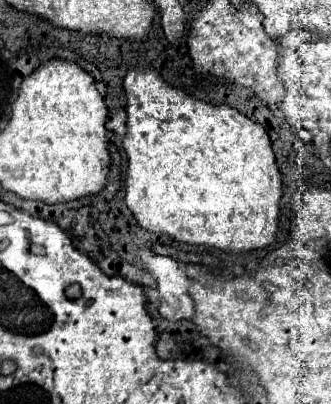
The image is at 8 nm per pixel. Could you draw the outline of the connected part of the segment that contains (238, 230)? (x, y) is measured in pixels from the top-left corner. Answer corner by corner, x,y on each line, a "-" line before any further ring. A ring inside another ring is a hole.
133,68
125,82
127,132
123,148
127,154
125,202
135,220
151,232
165,232
187,244
205,244
229,252
265,248
275,240
281,174
275,164
267,130
229,104
203,102
185,90
167,84
157,68

